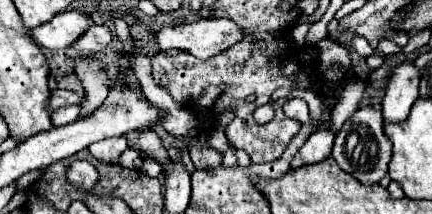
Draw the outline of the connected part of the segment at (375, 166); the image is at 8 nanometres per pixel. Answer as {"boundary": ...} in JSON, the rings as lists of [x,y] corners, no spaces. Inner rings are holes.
{"boundary":[[[379,103],[357,109],[357,113],[343,125],[343,129],[335,137],[333,157],[343,171],[353,175],[363,185],[373,185],[387,175],[387,165],[391,161],[391,141],[383,131],[383,117]]]}

